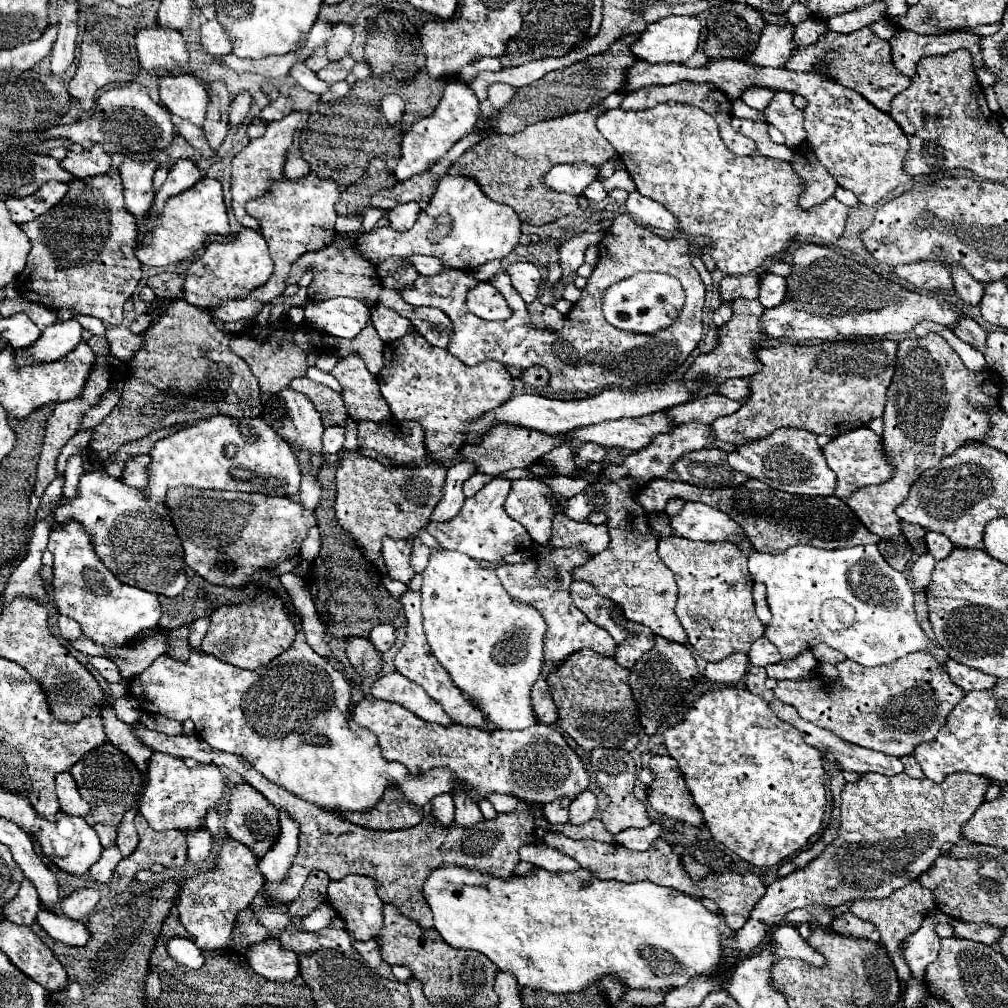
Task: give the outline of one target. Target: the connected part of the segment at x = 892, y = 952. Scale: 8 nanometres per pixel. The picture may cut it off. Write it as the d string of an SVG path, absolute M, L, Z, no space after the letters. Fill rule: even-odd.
M915 880L913 884L907 884L907 886L899 888L895 894L891 894L891 896L887 896L887 898L883 898L883 900L855 900L855 902L851 904L851 908L849 908L855 916L859 916L859 918L863 918L863 920L871 920L871 922L877 926L877 930L879 930L879 934L881 934L881 942L887 946L889 956L893 958L893 964L895 964L895 968L897 968L901 994L905 992L907 982L911 980L911 968L907 966L907 962L905 962L905 958L901 956L899 950L901 950L903 942L911 936L911 932L917 932L917 928L921 926L925 914L927 914L931 908L935 908L935 898L933 898L933 894L931 894L929 890L921 888L921 886L917 884L917 880Z

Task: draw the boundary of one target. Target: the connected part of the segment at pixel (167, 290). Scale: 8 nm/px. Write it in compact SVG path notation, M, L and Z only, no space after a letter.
M161 272L157 276L149 276L147 286L155 292L155 296L175 300L183 292L183 278L177 272Z

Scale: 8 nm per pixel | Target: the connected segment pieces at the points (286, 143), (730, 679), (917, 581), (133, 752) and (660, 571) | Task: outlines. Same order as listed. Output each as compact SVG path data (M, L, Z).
M291 112L289 116L285 116L279 122L271 122L267 124L267 132L261 138L251 140L235 158L231 164L231 194L233 194L233 214L239 220L241 226L251 228L251 230L259 230L259 222L253 220L243 204L251 198L259 198L261 194L265 194L269 190L269 186L273 184L273 180L281 180L283 178L283 160L287 154L287 148L293 144L293 132L297 130L297 124L301 120L299 112Z
M735 652L721 662L707 664L705 676L717 684L737 684L747 672L749 656L745 652Z
M923 554L919 556L919 560L913 564L909 576L911 576L911 582L915 588L923 590L927 588L927 584L931 582L931 572L935 568L935 558L931 554Z
M109 684L107 698L105 698L103 710L101 710L101 718L103 718L103 724L105 724L107 740L111 744L115 744L115 748L119 748L123 754L127 754L133 760L133 764L139 768L139 772L143 776L143 784L145 784L147 764L149 764L149 758L151 758L153 750L137 738L137 734L133 732L131 724L125 724L125 722L121 722L115 716L113 702L117 698L121 698L121 696L125 696L125 686L123 684Z
M703 422L683 424L683 428L675 428L675 432L669 432L667 436L655 436L655 440L647 448L633 452L629 458L625 458L623 464L607 466L605 472L601 474L601 480L587 486L589 496L593 496L595 492L603 492L607 498L607 504L603 506L603 514L607 514L609 518L605 524L611 534L611 544L603 552L587 560L585 566L579 566L579 570L573 572L573 578L587 580L589 584L595 586L599 594L617 602L623 608L623 616L627 620L643 624L651 628L653 634L673 642L687 640L673 612L675 600L677 600L675 576L659 560L657 540L647 532L643 508L639 508L639 504L635 504L633 498L649 480L669 476L673 462L683 452L709 448L713 442L715 442L715 434L711 430L711 424L703 424Z

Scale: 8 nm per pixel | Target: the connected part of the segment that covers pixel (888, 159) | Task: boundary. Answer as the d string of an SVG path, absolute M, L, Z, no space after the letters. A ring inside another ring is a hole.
M643 60L633 62L627 70L625 70L625 92L631 90L639 90L643 86L649 84L675 84L681 80L691 80L691 82L713 82L729 100L739 100L743 90L749 88L769 88L773 92L791 92L791 94L799 94L807 100L805 106L805 130L807 130L807 142L813 146L813 152L817 156L817 160L827 168L827 172L833 176L833 180L851 190L861 204L873 206L879 204L891 190L901 188L905 184L909 184L913 178L907 176L903 172L903 160L907 156L907 138L903 136L901 128L895 124L895 120L891 120L889 114L877 110L873 104L869 104L861 94L857 94L851 88L845 88L837 82L833 82L829 76L819 74L819 72L793 72L787 68L763 68L763 66L753 66L747 62L739 62L739 60L713 60L711 66L701 66L701 68L687 68L683 64L647 64Z

